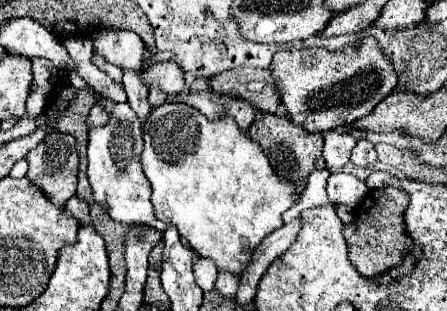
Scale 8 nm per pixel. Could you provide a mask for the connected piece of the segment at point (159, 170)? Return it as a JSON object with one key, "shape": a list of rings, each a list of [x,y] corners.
{"shape":[[[165,102],[165,104],[153,108],[151,114],[147,116],[147,120],[143,122],[143,140],[145,140],[145,148],[143,148],[143,152],[141,152],[141,166],[143,166],[143,172],[145,172],[147,180],[151,182],[151,190],[153,190],[151,202],[153,202],[153,206],[155,206],[155,218],[159,218],[159,220],[163,220],[163,222],[167,222],[167,224],[175,224],[175,228],[179,230],[179,234],[189,240],[189,244],[193,246],[193,250],[197,252],[197,256],[211,258],[211,260],[217,264],[217,268],[229,270],[229,272],[233,272],[233,274],[237,274],[237,276],[243,272],[243,266],[247,266],[247,262],[251,262],[251,250],[253,250],[255,246],[259,246],[259,242],[263,242],[263,238],[265,238],[267,234],[271,234],[273,230],[277,230],[277,228],[283,224],[281,214],[283,214],[285,210],[289,210],[291,206],[295,206],[297,200],[301,198],[301,196],[297,194],[295,184],[293,184],[291,180],[279,178],[279,176],[275,174],[275,170],[271,168],[271,164],[269,164],[267,156],[263,154],[261,146],[255,144],[249,136],[245,136],[245,134],[239,130],[239,126],[237,126],[237,122],[235,122],[233,118],[225,118],[225,116],[223,116],[223,118],[217,118],[217,120],[209,120],[209,118],[205,118],[199,110],[195,110],[193,106],[187,106],[187,104],[181,104],[181,102]]]}

